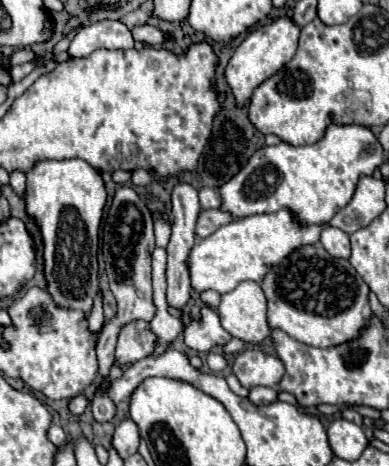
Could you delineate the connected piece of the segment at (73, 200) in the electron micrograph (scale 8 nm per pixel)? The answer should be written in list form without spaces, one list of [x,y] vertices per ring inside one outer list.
[[[80,158],[44,160],[28,174],[26,212],[38,224],[44,244],[46,290],[58,308],[82,310],[86,318],[98,296],[98,228],[106,204],[106,188],[98,170]]]

